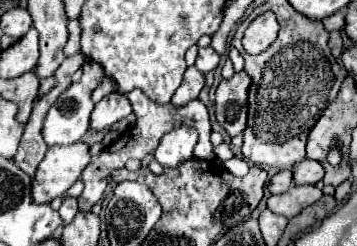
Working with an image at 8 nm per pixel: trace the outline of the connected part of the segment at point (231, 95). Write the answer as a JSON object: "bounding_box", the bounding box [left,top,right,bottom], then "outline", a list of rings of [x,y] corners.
{"bounding_box":[215,71,249,135],"outline":[[[239,71],[231,79],[223,79],[215,91],[215,115],[219,125],[231,135],[241,135],[247,123],[247,89],[249,75]]]}

